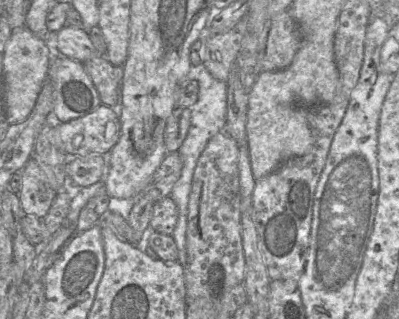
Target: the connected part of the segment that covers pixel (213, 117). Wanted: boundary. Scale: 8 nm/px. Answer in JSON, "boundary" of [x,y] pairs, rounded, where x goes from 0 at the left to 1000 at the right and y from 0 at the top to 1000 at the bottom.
{"boundary":[[[519,216],[509,219],[496,245],[496,310],[476,339],[479,376],[466,433],[446,467],[456,498],[459,524],[451,558],[439,574],[426,605],[426,618],[439,633],[446,655],[446,687],[431,743],[446,784],[446,818],[459,834],[469,815],[466,784],[466,718],[471,683],[471,633],[481,589],[481,564],[494,505],[514,467],[521,442],[566,395],[569,361],[569,257],[539,248]]]}

